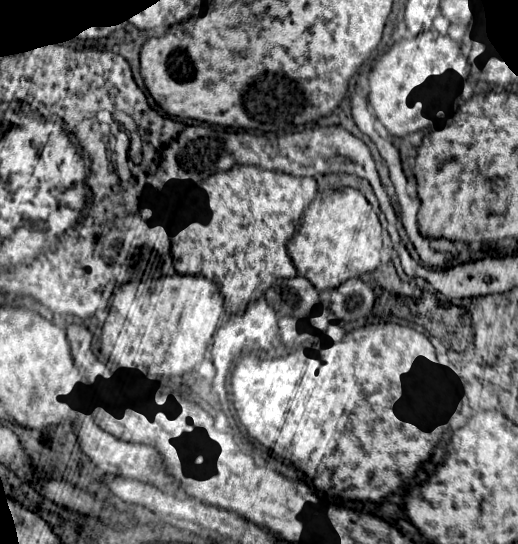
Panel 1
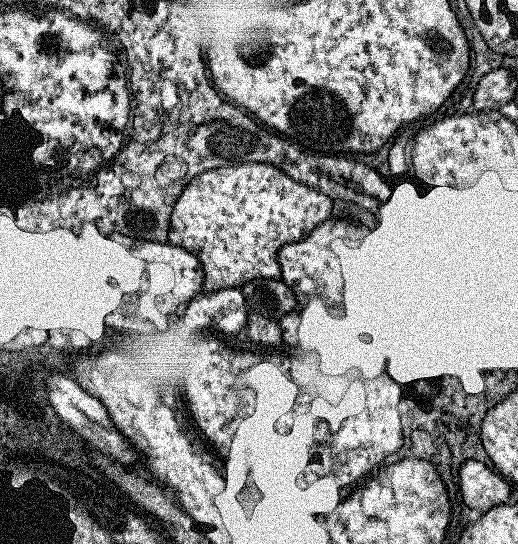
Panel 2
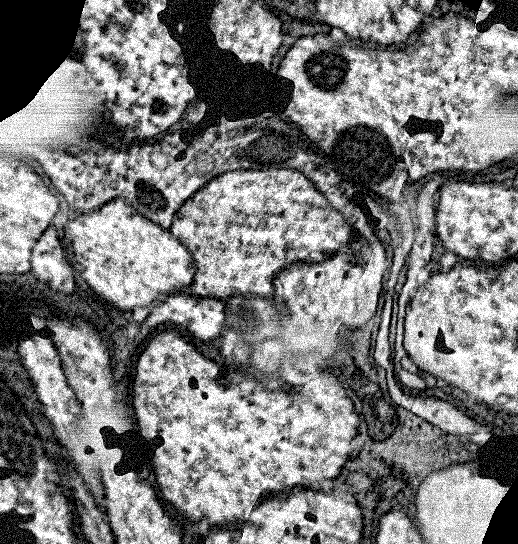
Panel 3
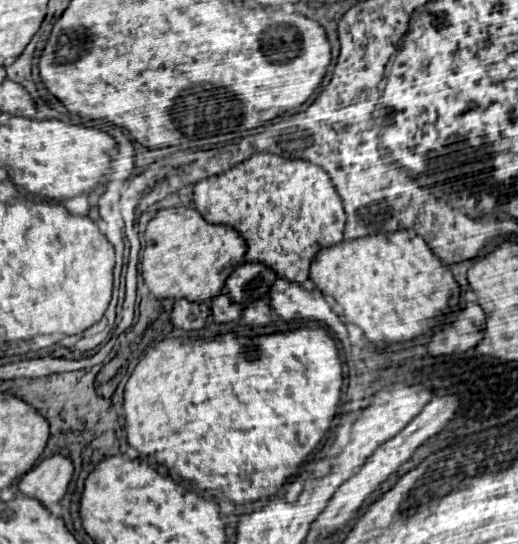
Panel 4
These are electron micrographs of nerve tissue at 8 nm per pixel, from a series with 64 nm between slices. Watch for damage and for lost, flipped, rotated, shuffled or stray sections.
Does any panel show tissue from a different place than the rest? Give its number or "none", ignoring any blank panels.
none

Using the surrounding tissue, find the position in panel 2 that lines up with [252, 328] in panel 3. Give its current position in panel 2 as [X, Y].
[267, 303]

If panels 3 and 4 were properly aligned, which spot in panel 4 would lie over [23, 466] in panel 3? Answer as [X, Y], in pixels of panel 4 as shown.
[403, 517]

